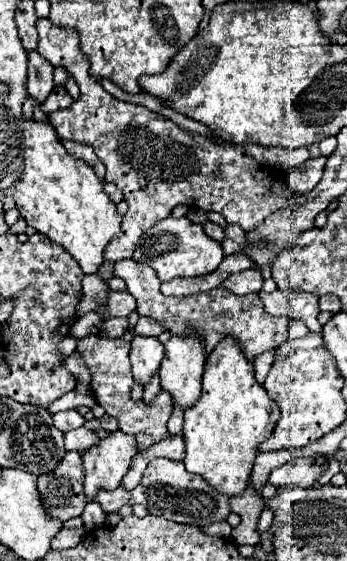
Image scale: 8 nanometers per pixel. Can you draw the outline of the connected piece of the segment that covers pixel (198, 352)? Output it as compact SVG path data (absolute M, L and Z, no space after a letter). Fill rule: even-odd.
M173 336L165 342L165 358L159 368L161 388L171 394L173 408L195 406L201 396L203 340L199 336Z

